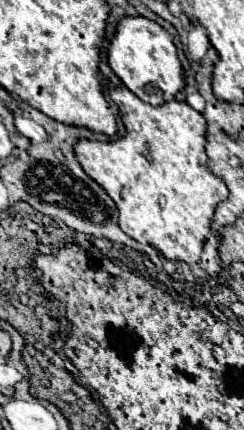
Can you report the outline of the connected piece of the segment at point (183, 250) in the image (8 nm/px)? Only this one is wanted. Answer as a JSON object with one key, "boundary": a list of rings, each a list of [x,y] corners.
{"boundary":[[[125,86],[109,90],[111,100],[119,106],[121,122],[125,134],[115,140],[79,140],[73,150],[81,168],[111,196],[119,208],[119,228],[135,238],[137,242],[147,242],[155,246],[167,260],[195,264],[199,262],[203,242],[209,234],[213,212],[221,200],[227,198],[227,186],[207,170],[205,154],[205,118],[193,110],[187,102],[165,102],[161,106],[151,106],[139,100]]]}

